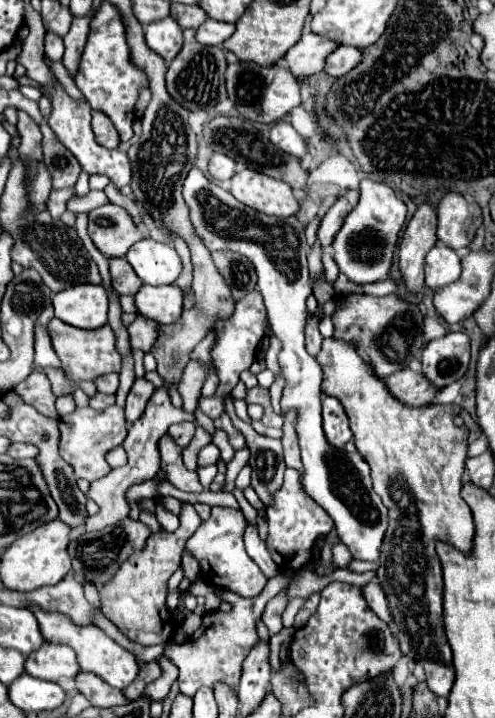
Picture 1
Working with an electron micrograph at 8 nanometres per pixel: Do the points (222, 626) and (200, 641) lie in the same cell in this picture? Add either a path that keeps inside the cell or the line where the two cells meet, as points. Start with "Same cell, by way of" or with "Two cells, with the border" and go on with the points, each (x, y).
Same cell, by way of (214, 641)

